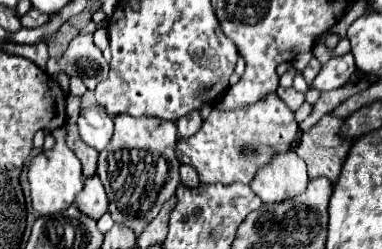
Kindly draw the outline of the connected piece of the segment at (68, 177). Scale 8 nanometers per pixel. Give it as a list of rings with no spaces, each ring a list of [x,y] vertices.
[[[56,129],[52,131],[52,135],[56,135],[56,145],[50,151],[42,151],[38,153],[28,169],[28,181],[30,181],[30,197],[32,197],[32,207],[38,215],[52,215],[58,211],[68,209],[76,195],[82,191],[84,185],[84,175],[82,175],[82,163],[78,161],[78,157],[68,149],[68,145],[64,143],[64,135],[66,129]]]

